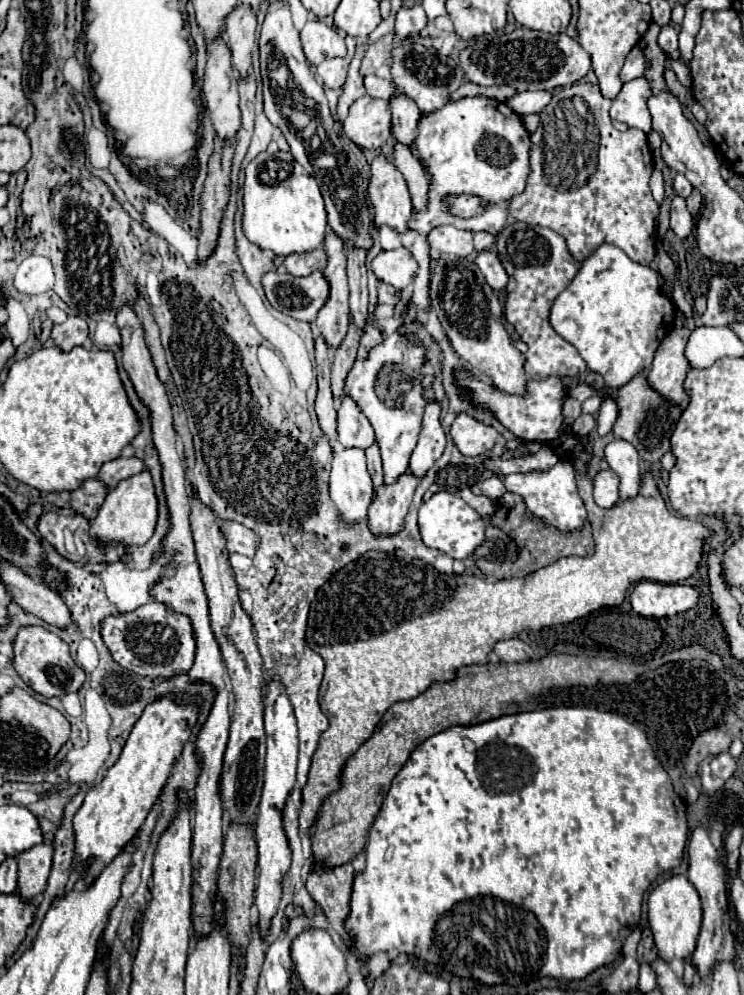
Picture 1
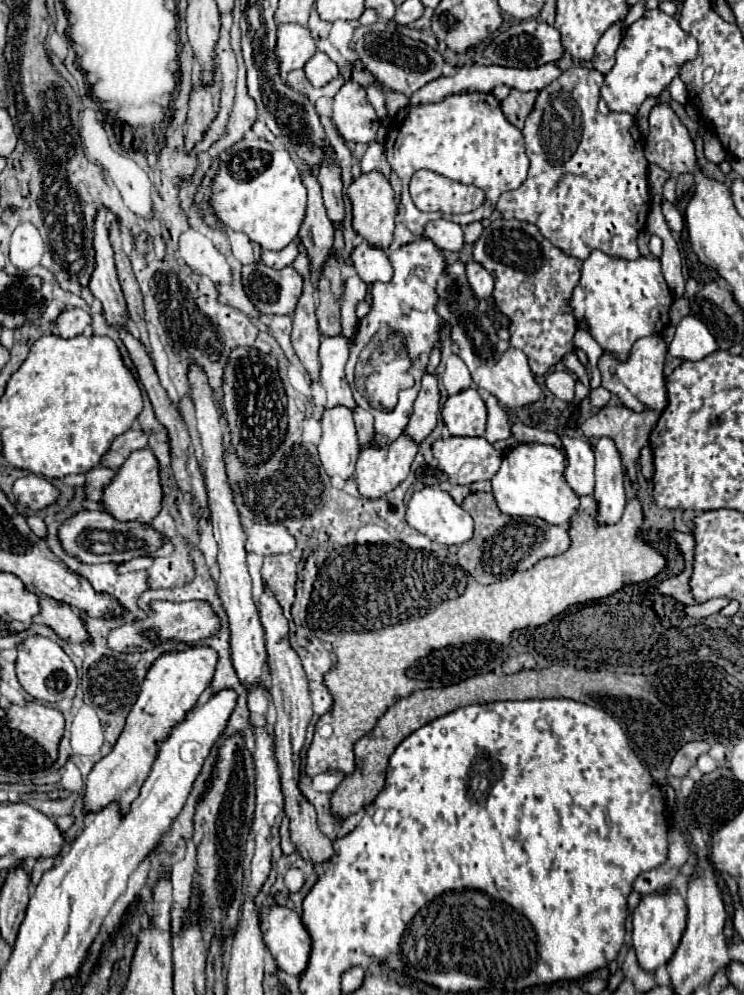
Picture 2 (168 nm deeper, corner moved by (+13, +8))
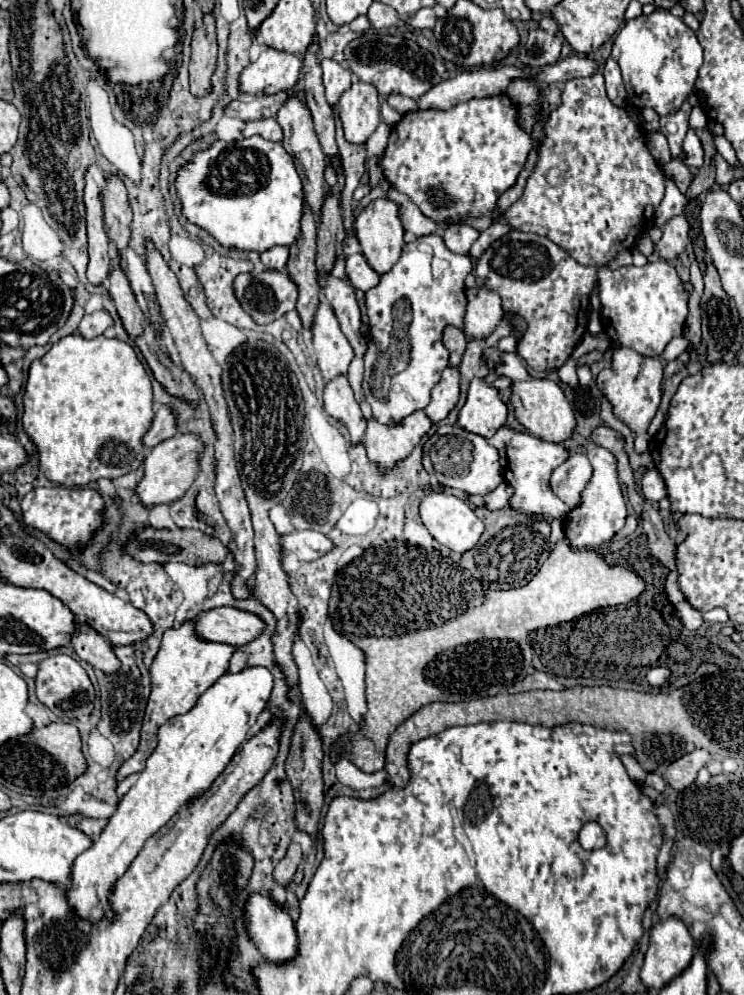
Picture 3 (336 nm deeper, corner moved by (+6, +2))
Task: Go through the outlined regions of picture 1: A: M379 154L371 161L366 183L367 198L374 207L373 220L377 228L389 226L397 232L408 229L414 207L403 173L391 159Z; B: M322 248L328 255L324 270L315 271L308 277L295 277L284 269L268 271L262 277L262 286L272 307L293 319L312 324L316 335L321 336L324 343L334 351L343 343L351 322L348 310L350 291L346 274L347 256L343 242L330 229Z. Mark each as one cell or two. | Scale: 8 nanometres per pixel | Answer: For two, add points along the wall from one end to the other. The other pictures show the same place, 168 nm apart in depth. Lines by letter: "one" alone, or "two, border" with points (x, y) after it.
A: one
B: two, border (323, 270), (322, 272), (329, 283), (329, 293), (326, 303), (318, 311), (313, 324)

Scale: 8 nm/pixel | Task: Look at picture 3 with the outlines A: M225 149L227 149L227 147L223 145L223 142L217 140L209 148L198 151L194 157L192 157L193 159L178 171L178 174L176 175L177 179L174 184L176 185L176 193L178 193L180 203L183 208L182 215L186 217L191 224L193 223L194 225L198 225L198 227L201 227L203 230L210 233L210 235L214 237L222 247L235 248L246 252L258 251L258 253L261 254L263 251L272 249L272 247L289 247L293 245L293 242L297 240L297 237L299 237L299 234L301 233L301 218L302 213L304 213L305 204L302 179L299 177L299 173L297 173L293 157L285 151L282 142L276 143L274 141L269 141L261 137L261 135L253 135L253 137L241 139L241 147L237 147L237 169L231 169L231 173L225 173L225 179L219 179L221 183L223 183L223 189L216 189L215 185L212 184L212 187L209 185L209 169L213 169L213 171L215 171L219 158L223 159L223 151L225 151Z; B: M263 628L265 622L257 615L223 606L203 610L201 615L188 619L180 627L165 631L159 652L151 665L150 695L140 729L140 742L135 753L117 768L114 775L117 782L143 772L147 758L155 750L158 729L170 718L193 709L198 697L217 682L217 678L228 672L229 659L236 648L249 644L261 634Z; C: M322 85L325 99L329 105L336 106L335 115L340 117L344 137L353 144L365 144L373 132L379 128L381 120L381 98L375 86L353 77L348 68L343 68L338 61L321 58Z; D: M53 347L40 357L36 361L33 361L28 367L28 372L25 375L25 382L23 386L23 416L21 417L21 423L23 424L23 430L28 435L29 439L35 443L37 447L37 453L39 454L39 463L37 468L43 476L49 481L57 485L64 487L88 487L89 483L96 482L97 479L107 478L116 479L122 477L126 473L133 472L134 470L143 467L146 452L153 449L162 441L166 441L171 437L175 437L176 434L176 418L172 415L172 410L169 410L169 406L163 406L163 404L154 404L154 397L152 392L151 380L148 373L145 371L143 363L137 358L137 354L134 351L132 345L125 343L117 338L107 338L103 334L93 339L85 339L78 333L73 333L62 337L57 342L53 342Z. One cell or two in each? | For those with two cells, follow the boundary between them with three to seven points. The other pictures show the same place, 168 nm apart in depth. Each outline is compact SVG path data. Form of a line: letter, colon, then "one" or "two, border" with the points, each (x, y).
A: one
B: two, border (193, 618), (192, 627), (194, 632), (202, 640), (223, 642), (236, 647)
C: two, border (353, 77), (351, 83), (338, 97), (336, 105)
D: two, border (155, 405), (153, 407), (151, 423), (141, 438), (141, 443), (147, 450)

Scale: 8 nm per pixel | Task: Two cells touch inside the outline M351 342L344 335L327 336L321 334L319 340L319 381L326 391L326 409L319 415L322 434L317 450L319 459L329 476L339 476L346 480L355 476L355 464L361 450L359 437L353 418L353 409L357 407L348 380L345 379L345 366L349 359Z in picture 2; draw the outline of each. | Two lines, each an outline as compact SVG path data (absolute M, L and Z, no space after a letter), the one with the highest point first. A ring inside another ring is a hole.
M321 334L319 340L319 381L326 391L326 406L345 405L351 410L357 407L348 380L345 366L349 359L351 342L344 335L327 336Z
M345 405L324 409L319 415L322 434L317 450L329 476L346 480L355 476L355 464L361 450L353 410Z

